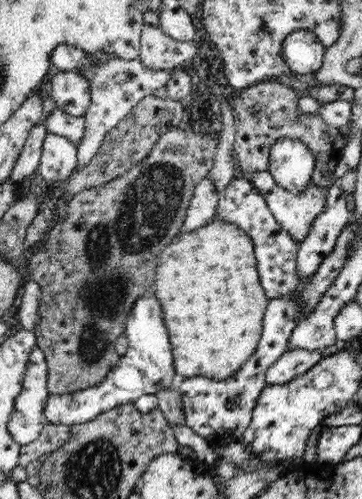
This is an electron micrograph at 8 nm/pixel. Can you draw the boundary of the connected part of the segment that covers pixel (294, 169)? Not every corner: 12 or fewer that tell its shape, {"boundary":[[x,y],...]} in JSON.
{"boundary":[[298,139],[271,146],[268,171],[287,191],[312,182],[315,154]]}

